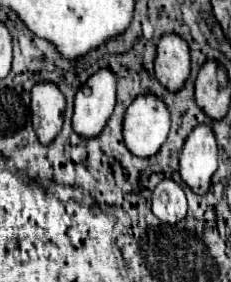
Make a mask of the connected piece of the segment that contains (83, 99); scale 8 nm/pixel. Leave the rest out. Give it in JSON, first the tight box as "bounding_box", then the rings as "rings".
{"bounding_box":[73,67,117,137],"rings":[[[111,67],[93,73],[75,95],[73,129],[83,137],[95,137],[105,127],[115,107],[117,77]]]}

